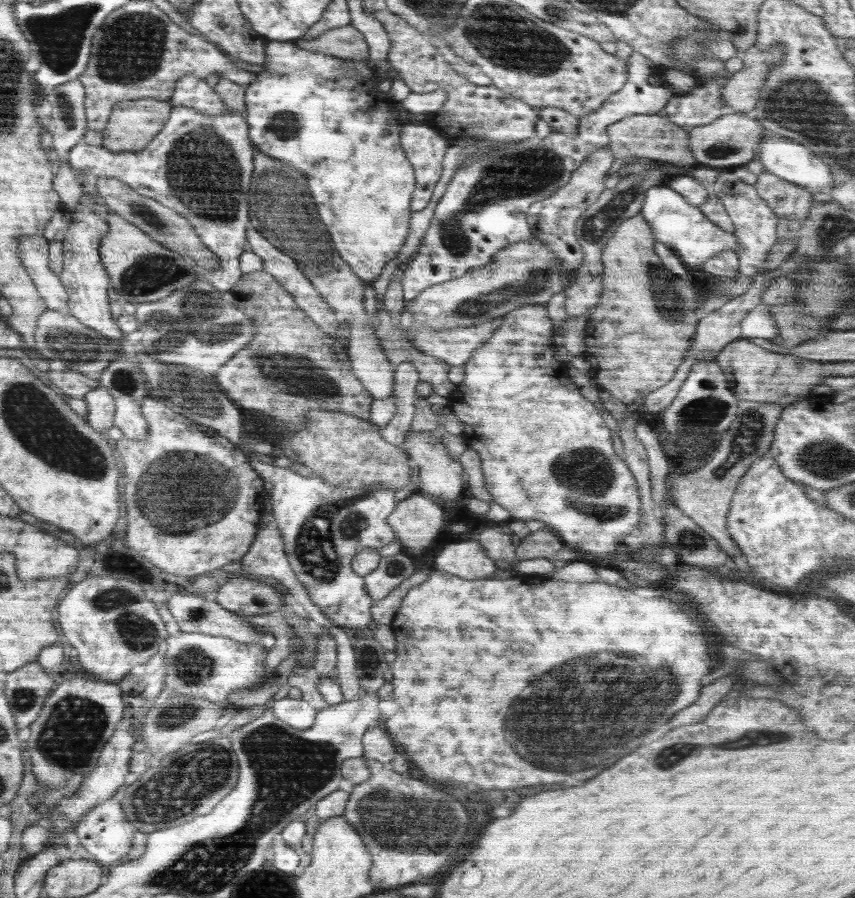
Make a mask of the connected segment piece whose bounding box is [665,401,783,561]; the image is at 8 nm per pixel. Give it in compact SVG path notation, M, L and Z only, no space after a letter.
M738 401L737 413L732 424L725 430L722 436L718 437L717 443L711 449L710 453L702 460L699 467L693 472L673 472L665 476L665 484L669 493L669 500L676 505L685 515L688 515L698 526L701 526L716 542L718 546L727 554L728 559L734 556L744 557L739 548L735 545L732 537L727 531L727 514L730 508L734 491L738 481L744 476L746 470L752 466L752 463L762 459L767 454L771 442L773 441L773 430L780 418L783 406L779 404L770 404L756 401Z

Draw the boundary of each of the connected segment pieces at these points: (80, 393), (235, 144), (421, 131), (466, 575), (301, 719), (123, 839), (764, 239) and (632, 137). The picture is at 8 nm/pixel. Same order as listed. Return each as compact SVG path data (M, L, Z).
M68 368L63 371L49 370L47 377L54 387L60 388L69 398L83 399L88 392L99 386L97 377L83 375Z
M173 107L169 119L164 123L160 132L147 144L147 147L144 150L138 152L112 152L111 149L104 148L102 145L95 146L86 143L86 141L80 141L80 144L76 144L74 148L71 148L71 151L67 154L67 160L69 161L68 164L76 169L74 170L74 172L76 172L76 178L83 179L85 173L89 172L96 178L114 178L120 180L120 182L124 182L124 184L130 186L138 195L156 200L164 205L164 207L170 208L172 211L184 216L184 219L192 225L196 234L200 237L202 244L210 249L212 253L216 254L216 257L220 260L220 264L217 267L214 267L213 269L202 269L199 272L200 278L212 283L216 290L227 293L243 275L238 269L239 259L240 255L244 253L244 250L248 250L246 244L247 229L249 228L248 224L250 224L250 221L248 220L248 188L250 188L250 180L252 180L252 170L254 170L252 158L255 153L254 144L249 137L249 132L249 124L246 122L244 115L239 112L226 112L216 116L208 116L198 112L192 107Z
M429 123L422 128L403 124L399 136L404 154L414 169L414 191L410 201L410 214L428 206L436 184L442 176L442 159L447 140Z
M456 540L452 544L448 542L448 546L444 546L440 554L434 558L434 568L442 573L459 576L464 580L480 580L489 578L491 574L498 575L492 556L493 553L486 550L478 540Z
M286 698L271 705L276 718L292 728L305 730L314 725L317 710L303 700L292 701Z
M120 791L112 799L96 805L91 812L81 816L73 825L74 832L78 835L79 842L86 852L94 856L98 863L108 867L112 866L112 862L118 862L122 856L126 857L128 850L131 849L132 837L136 832L124 816L123 806L120 805Z
M733 169L724 170L718 180L708 186L705 190L710 194L716 195L726 213L732 219L734 225L734 232L731 232L736 241L738 241L738 267L737 267L737 277L752 276L761 267L761 264L765 261L765 256L767 252L774 247L776 244L777 235L777 222L780 218L771 209L769 209L768 204L758 196L755 188L752 185L745 184L738 180L738 177L734 176Z
M656 113L634 115L611 124L605 132L605 140L614 158L644 157L677 166L690 166L697 162L689 151L687 128L678 126L670 122L668 117Z

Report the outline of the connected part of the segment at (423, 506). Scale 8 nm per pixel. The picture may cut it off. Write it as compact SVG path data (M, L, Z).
M413 492L397 503L387 523L400 540L403 552L420 555L442 531L446 523L444 514L445 510L434 496Z

